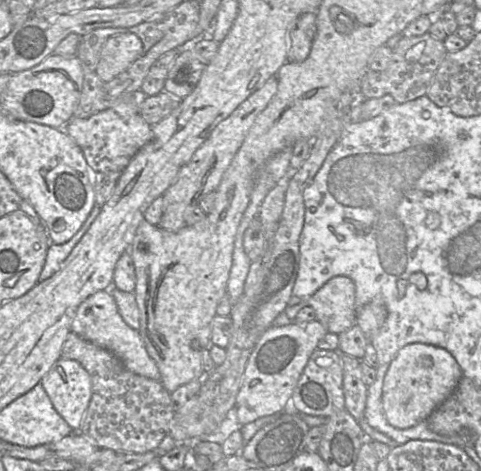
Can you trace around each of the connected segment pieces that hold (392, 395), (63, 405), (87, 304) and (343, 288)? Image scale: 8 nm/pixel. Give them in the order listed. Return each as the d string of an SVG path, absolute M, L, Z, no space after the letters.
M411 343L401 348L384 378L383 411L394 427L406 429L427 420L430 414L454 391L463 373L454 356L431 344Z
M60 358L42 377L40 384L54 409L74 431L79 431L91 399L88 372L77 361Z
M106 289L87 296L77 307L70 331L116 355L129 371L160 381L156 363L148 354L138 330L129 327L121 317L115 299Z
M335 276L308 298L307 306L313 308L316 320L319 321L329 333L340 334L356 324L355 284L346 276Z

